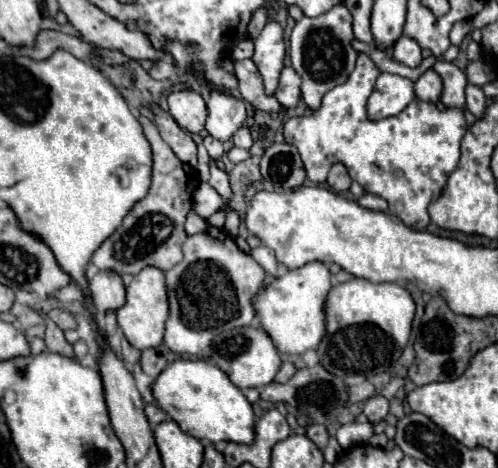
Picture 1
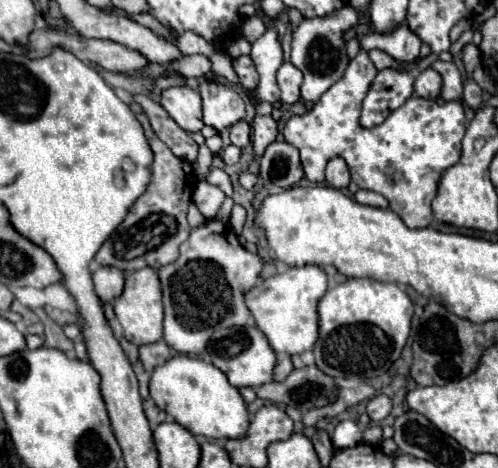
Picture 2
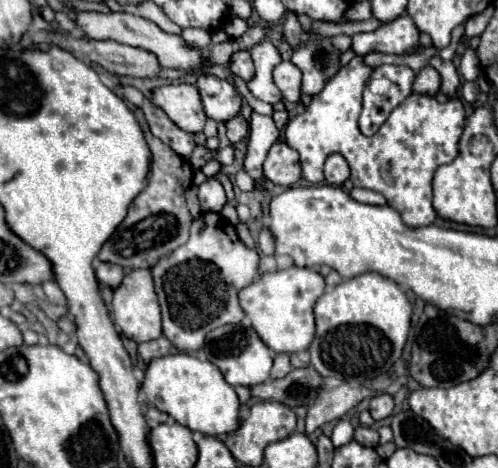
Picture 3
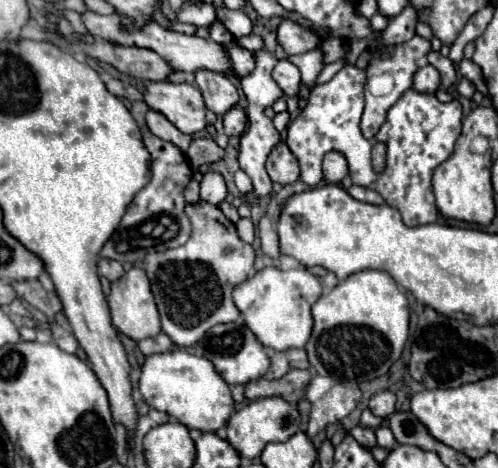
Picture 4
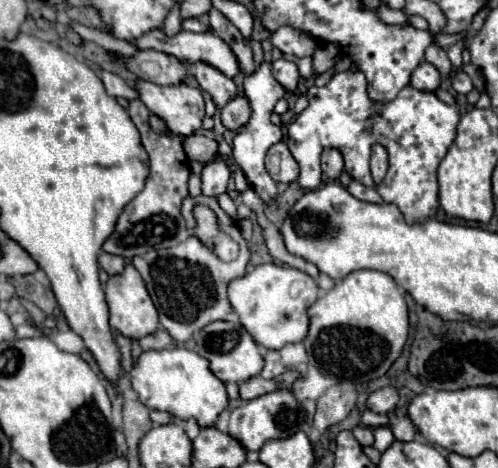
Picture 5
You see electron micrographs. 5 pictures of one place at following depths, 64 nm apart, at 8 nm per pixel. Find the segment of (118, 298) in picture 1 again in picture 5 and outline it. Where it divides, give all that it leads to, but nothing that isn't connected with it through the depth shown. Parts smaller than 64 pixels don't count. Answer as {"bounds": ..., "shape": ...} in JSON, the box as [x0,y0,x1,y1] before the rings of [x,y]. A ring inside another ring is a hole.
{"bounds":[98,252,124,274],"shape":[[[100,252],[98,262],[100,262],[100,266],[102,266],[102,268],[104,268],[108,274],[122,272],[122,268],[124,268],[124,258],[122,258],[122,256],[108,254],[108,252]]]}

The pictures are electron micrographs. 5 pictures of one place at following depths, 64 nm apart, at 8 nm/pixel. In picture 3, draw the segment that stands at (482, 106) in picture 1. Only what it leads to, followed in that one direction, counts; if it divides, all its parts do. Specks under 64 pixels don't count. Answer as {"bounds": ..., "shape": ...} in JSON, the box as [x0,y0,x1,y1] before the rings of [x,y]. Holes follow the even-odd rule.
{"bounds":[460,82,478,102],"shape":[[[462,82],[460,86],[460,94],[466,102],[474,102],[478,96],[478,84],[476,82]]]}

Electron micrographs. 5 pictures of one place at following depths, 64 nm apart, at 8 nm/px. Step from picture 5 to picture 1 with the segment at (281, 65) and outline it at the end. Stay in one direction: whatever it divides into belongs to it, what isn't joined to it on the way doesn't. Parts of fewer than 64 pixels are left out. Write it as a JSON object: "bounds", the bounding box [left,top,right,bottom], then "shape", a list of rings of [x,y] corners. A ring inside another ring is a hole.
{"bounds":[276,66,302,108],"shape":[[[284,66],[282,74],[280,74],[280,86],[278,86],[278,92],[276,92],[276,98],[284,108],[292,108],[292,106],[298,104],[300,82],[302,82],[302,78],[298,76],[298,72],[292,66]]]}

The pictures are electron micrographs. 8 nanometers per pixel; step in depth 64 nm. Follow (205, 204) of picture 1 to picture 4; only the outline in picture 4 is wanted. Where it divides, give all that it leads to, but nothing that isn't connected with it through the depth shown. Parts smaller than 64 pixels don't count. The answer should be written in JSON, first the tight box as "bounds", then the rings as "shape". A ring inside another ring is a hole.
{"bounds":[200,170,226,204],"shape":[[[210,170],[200,182],[200,198],[212,204],[220,204],[226,198],[226,180],[220,172]]]}

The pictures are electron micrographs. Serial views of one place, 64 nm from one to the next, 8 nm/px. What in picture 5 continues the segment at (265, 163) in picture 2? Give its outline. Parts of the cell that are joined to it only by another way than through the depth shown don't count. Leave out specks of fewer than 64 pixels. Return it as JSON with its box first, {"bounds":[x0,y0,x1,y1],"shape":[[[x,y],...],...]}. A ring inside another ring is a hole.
{"bounds":[266,142,298,184],"shape":[[[278,142],[268,150],[266,170],[276,182],[290,184],[298,178],[298,162],[294,160],[294,156],[290,154],[290,150],[284,142]]]}

